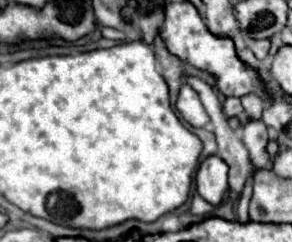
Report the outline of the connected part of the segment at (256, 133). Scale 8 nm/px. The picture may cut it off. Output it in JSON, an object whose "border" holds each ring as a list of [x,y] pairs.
{"border":[[[250,121],[248,125],[242,127],[240,135],[242,135],[242,143],[246,145],[246,149],[252,157],[252,163],[258,169],[272,169],[274,161],[270,159],[268,149],[266,149],[266,145],[268,145],[266,125],[262,121]]]}

